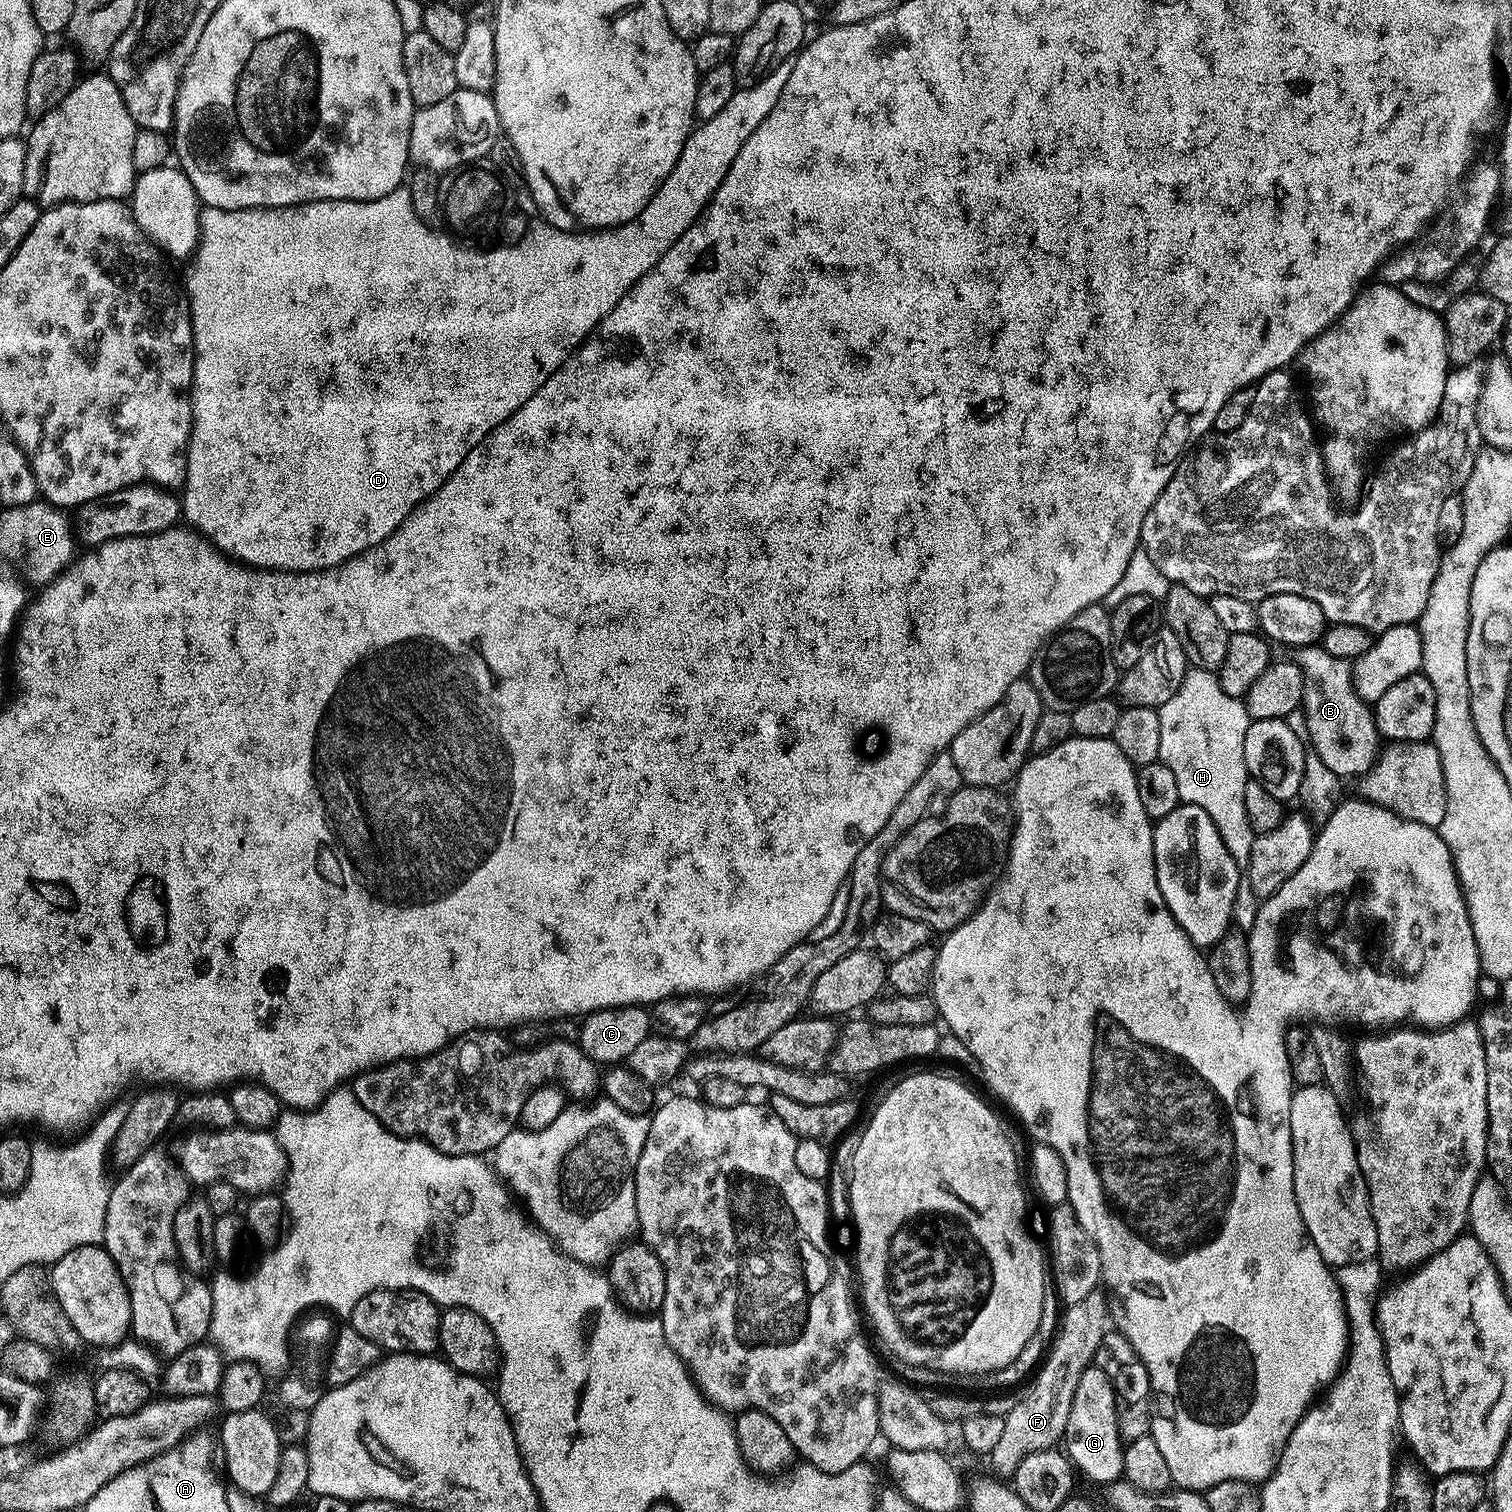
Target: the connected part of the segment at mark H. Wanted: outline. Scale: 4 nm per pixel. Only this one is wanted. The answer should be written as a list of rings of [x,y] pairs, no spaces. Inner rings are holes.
[[[1191,667],[1184,673],[1183,682],[1173,698],[1159,708],[1158,714],[1161,723],[1159,761],[1173,771],[1181,801],[1206,810],[1235,864],[1242,870],[1247,869],[1256,837],[1246,818],[1245,808],[1245,784],[1250,779],[1245,762],[1245,736],[1252,721],[1248,709],[1241,699],[1222,690],[1219,677],[1215,673]]]

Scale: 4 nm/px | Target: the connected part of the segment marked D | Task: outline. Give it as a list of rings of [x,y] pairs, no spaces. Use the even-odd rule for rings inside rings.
[[[784,60],[777,68],[771,68],[756,84],[750,85],[749,88],[737,87],[734,98],[730,98],[730,102],[726,102],[726,107],[719,114],[714,114],[714,118],[709,120],[700,120],[686,138],[686,146],[682,146],[682,154],[678,154],[678,162],[672,173],[664,179],[664,185],[656,191],[654,198],[650,198],[650,202],[640,211],[637,219],[631,220],[629,224],[619,224],[617,228],[565,230],[555,228],[553,224],[547,222],[539,222],[540,224],[532,222],[529,223],[526,235],[517,244],[488,248],[485,252],[475,252],[472,248],[463,248],[462,245],[455,244],[451,240],[453,237],[447,231],[444,231],[445,233],[436,232],[440,230],[437,230],[431,224],[422,222],[422,218],[418,218],[418,214],[414,210],[414,202],[410,202],[410,190],[407,186],[395,188],[393,192],[377,200],[319,200],[309,204],[297,204],[295,208],[222,210],[221,208],[205,207],[201,213],[201,242],[198,246],[197,256],[191,261],[193,264],[192,273],[188,276],[188,292],[186,288],[186,296],[190,301],[192,313],[192,350],[196,353],[196,361],[192,371],[192,437],[188,439],[188,465],[182,485],[183,519],[189,520],[187,523],[199,532],[216,551],[223,552],[233,561],[255,570],[324,572],[328,568],[336,568],[345,560],[352,560],[355,556],[363,556],[370,549],[377,548],[383,540],[390,538],[398,529],[403,527],[416,509],[448,481],[450,474],[454,474],[454,470],[458,470],[458,466],[462,466],[462,462],[470,449],[478,446],[478,442],[482,442],[482,438],[490,435],[499,424],[506,422],[506,418],[510,418],[510,414],[517,412],[544,385],[546,378],[554,375],[572,357],[572,353],[600,325],[602,317],[608,316],[610,310],[614,310],[614,306],[618,306],[618,302],[622,302],[626,293],[660,261],[662,254],[666,254],[666,250],[670,250],[670,246],[674,246],[674,242],[678,242],[678,238],[682,238],[682,234],[686,234],[686,230],[690,230],[692,223],[704,213],[704,207],[712,201],[712,196],[718,190],[722,178],[726,178],[734,158],[738,158],[738,150],[742,150],[742,146],[746,146],[746,138],[750,138],[750,134],[754,134],[754,130],[758,130],[758,126],[762,126],[762,122],[766,122],[766,114],[770,114],[770,110],[774,110],[778,106],[778,98],[782,98],[782,86],[786,86],[786,78],[790,78],[792,65],[792,60]]]

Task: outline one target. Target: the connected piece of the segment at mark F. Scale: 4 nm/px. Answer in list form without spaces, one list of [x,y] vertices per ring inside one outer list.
[[[1097,1290],[1086,1294],[1086,1298],[1082,1298],[1082,1302],[1074,1302],[1063,1309],[1058,1320],[1056,1335],[1050,1345],[1050,1351],[1045,1355],[1038,1371],[1031,1377],[1030,1383],[1023,1389],[1025,1392],[1019,1393],[1018,1406],[1014,1406],[1014,1410],[1010,1410],[1010,1414],[1003,1416],[1004,1425],[1001,1438],[998,1446],[994,1446],[994,1450],[990,1454],[992,1466],[1000,1475],[1008,1476],[1008,1478],[1015,1477],[1022,1458],[1026,1458],[1038,1450],[1056,1448],[1063,1441],[1066,1418],[1070,1418],[1070,1406],[1074,1402],[1074,1390],[1078,1390],[1078,1378],[1082,1378],[1085,1370],[1095,1361],[1098,1346],[1109,1330],[1110,1300],[1103,1291]]]

